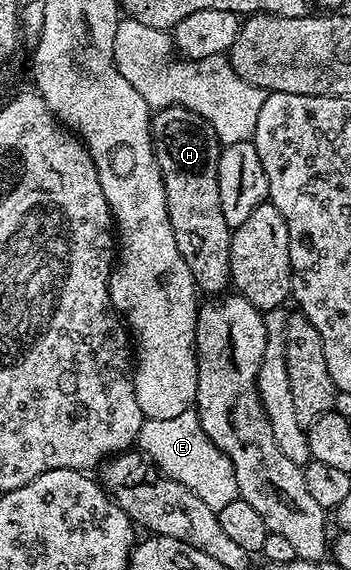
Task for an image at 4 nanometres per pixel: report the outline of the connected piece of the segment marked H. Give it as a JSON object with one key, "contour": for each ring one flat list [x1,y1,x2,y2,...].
{"contour":[[186,107,160,108,152,116,151,126,153,152,165,186,167,213,171,221,171,233,175,233,175,245,179,245,183,261,187,261,187,269,191,269,193,284,197,286,198,292,205,297,220,296,231,283,231,229,223,217,223,205,219,205,219,157,223,144,215,137,215,129,211,129,209,122]]}

